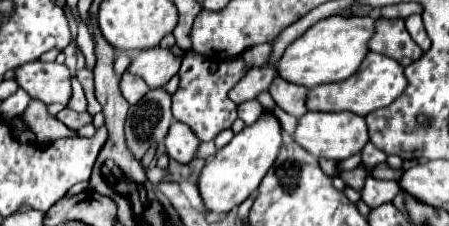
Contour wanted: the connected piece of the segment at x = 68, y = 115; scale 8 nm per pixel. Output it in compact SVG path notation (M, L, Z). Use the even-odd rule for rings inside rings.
M62 109L60 113L58 113L58 119L66 125L66 127L70 127L70 129L80 129L80 127L84 127L84 125L88 125L88 123L92 123L92 115L90 113L76 113L76 111L72 111L72 109Z

